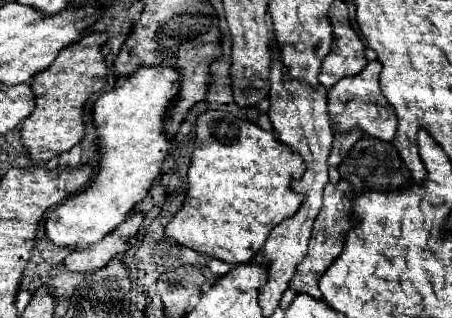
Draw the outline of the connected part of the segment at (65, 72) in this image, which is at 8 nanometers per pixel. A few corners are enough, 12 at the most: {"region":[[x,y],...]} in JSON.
{"region":[[106,33],[84,35],[32,79],[22,121],[34,163],[84,137],[84,103],[108,77]]}

